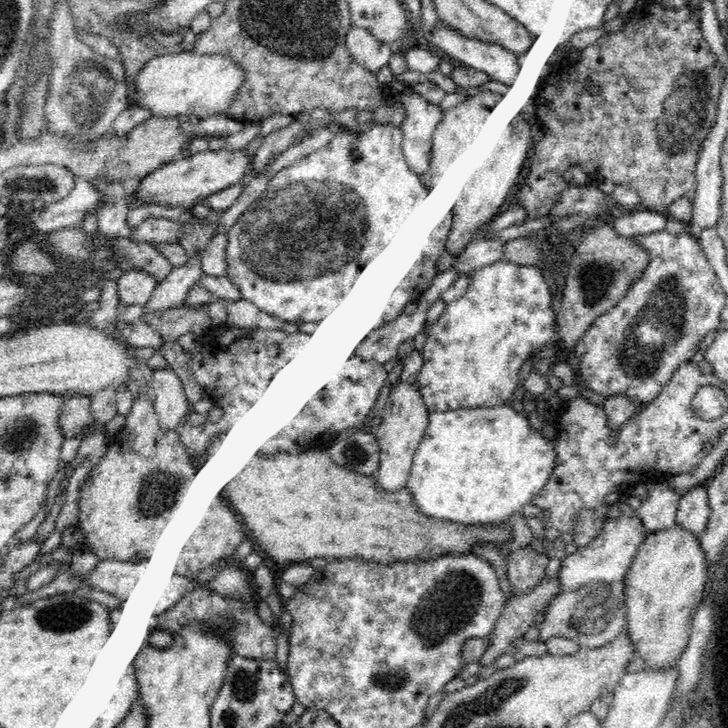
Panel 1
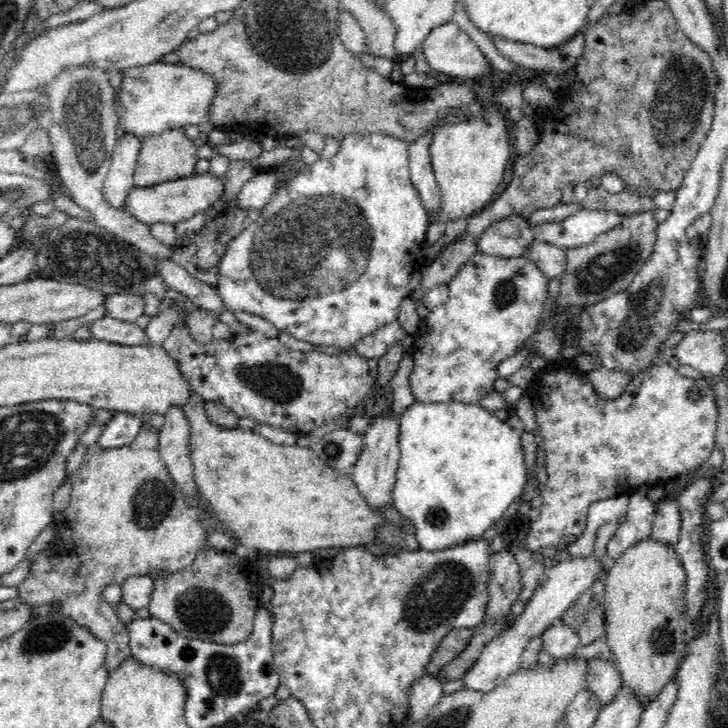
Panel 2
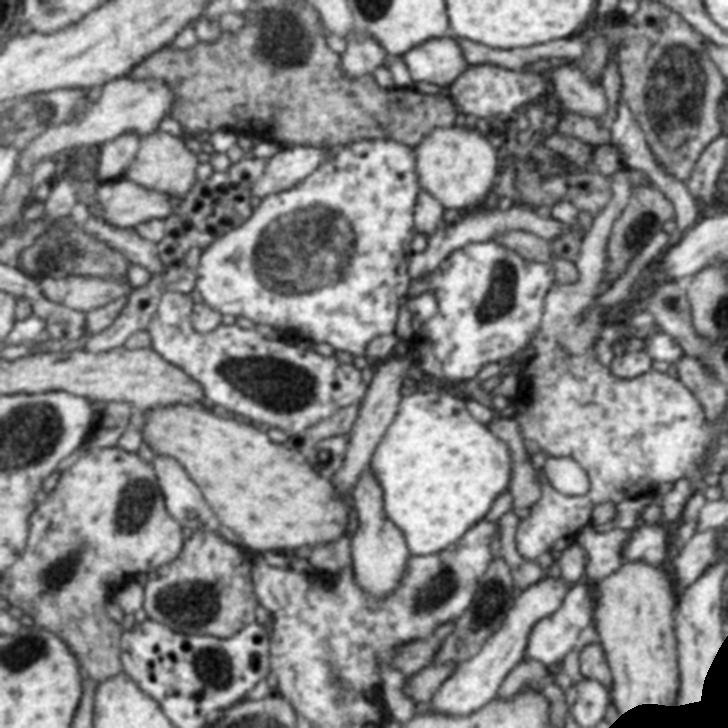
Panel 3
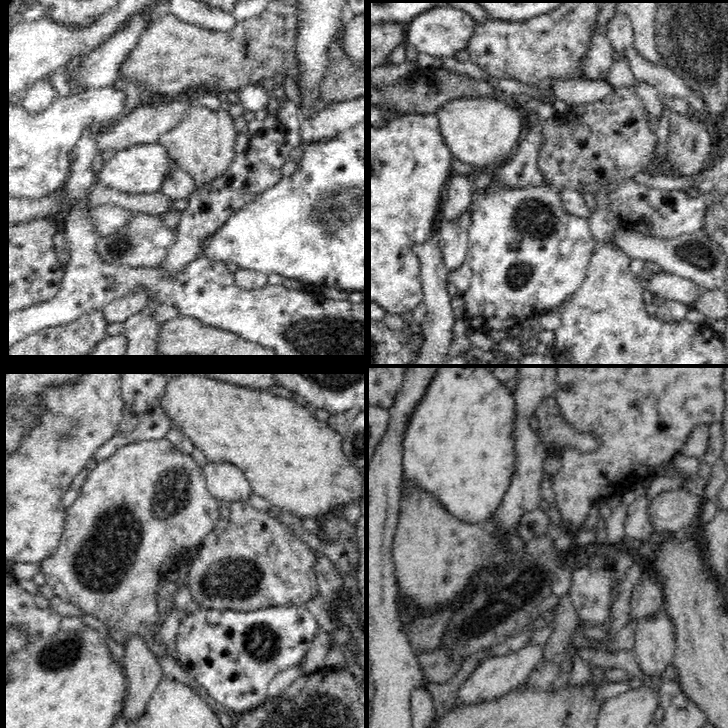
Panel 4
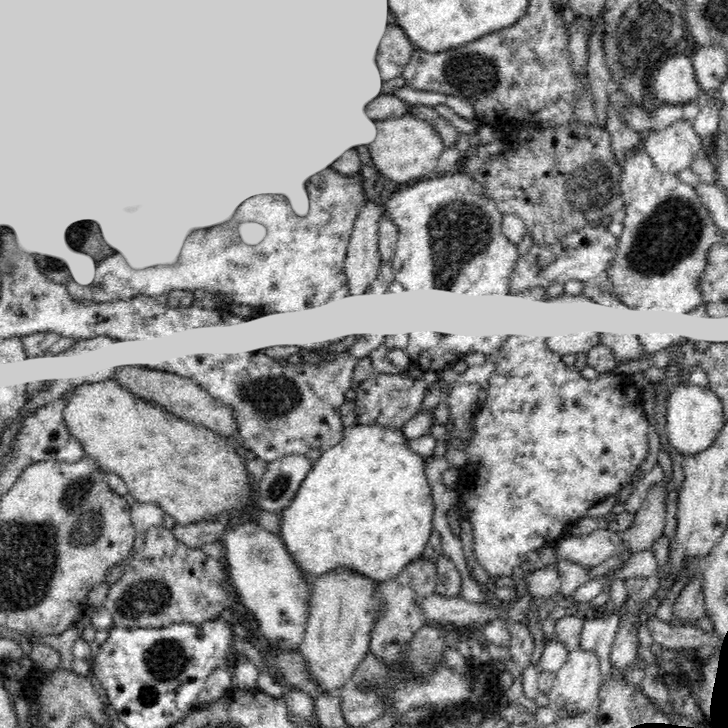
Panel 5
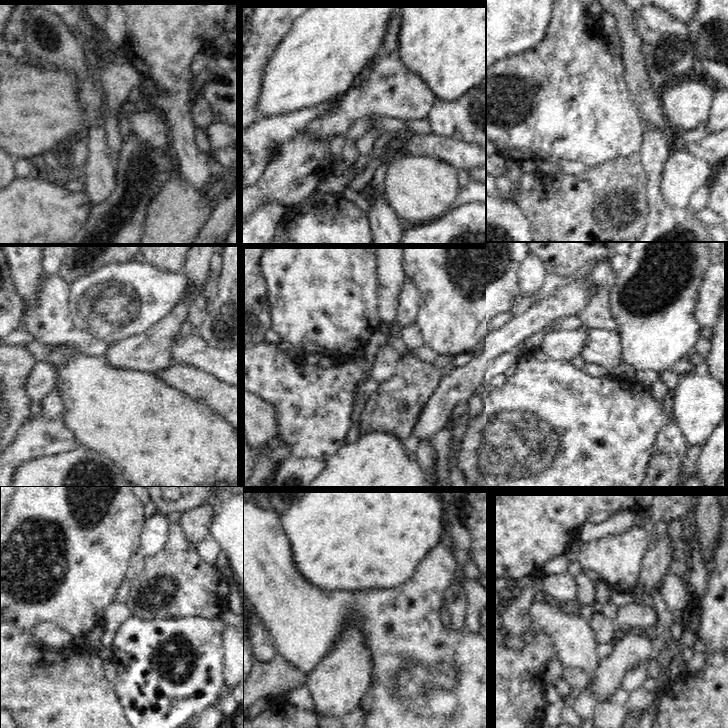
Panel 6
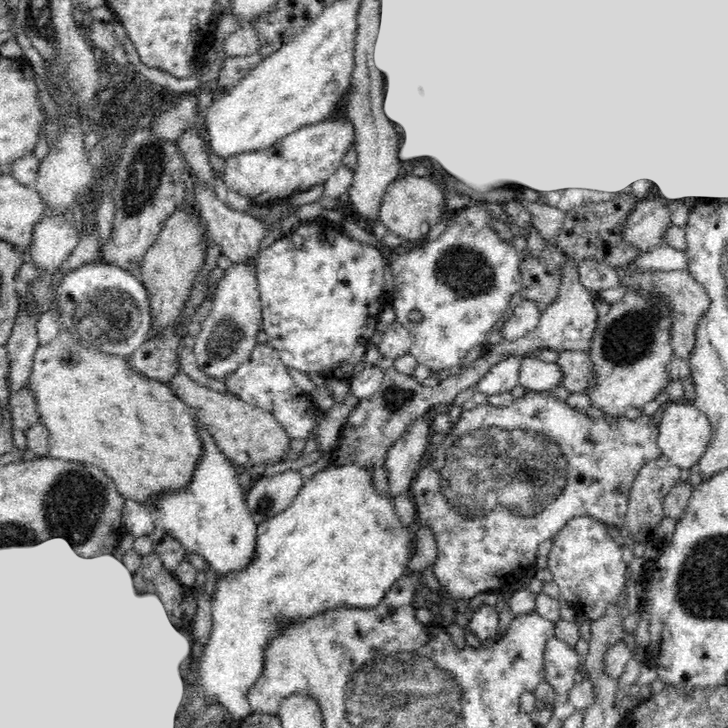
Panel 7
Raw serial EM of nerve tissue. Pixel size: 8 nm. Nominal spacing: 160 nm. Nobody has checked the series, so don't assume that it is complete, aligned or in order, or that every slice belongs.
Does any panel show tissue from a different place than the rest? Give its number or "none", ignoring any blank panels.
none

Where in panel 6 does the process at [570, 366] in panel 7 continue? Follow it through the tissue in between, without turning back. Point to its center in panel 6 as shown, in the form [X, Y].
[602, 347]

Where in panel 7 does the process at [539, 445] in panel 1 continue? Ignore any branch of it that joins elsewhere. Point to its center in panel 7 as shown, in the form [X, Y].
[339, 545]

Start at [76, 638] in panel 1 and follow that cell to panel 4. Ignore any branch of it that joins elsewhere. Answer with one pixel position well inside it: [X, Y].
[44, 709]

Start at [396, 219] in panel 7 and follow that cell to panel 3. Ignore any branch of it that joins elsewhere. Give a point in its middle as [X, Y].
[457, 166]

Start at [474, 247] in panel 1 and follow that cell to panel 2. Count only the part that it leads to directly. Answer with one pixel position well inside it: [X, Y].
[511, 237]

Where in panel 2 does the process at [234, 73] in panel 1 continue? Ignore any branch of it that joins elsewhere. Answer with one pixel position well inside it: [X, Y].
[154, 99]

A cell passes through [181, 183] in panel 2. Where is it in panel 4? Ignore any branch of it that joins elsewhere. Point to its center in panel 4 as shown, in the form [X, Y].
[139, 170]

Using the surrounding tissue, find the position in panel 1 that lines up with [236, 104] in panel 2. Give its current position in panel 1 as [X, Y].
[228, 97]

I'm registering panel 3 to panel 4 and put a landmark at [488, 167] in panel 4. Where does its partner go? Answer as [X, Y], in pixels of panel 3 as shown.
[452, 207]

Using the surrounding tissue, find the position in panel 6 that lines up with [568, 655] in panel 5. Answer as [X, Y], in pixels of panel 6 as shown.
[597, 660]

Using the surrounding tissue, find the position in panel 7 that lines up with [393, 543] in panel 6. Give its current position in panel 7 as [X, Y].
[379, 558]

